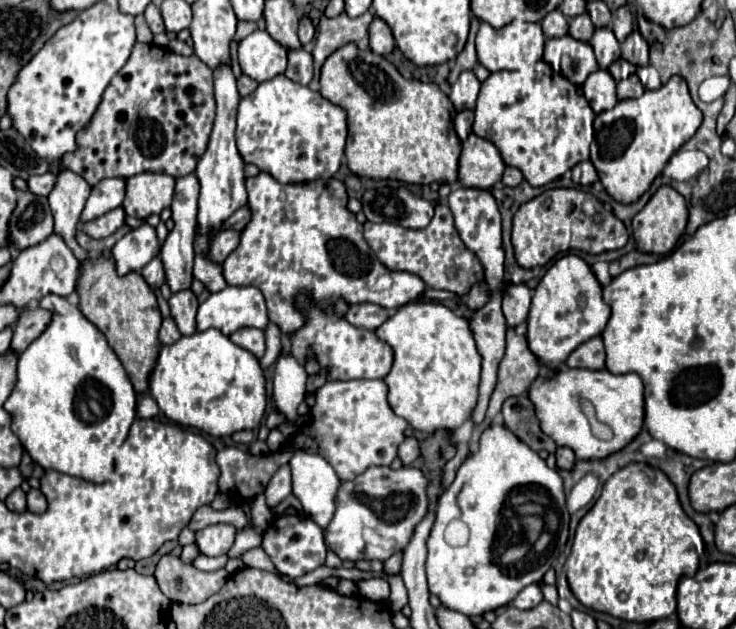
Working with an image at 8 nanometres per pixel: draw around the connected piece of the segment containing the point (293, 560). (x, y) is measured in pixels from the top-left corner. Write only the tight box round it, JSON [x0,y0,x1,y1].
[262,518,326,578]

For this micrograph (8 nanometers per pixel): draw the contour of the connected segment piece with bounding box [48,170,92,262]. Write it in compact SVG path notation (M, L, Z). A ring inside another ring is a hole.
M60 170L56 172L56 186L48 194L48 204L54 216L54 232L62 236L62 240L68 244L68 248L80 262L86 260L88 254L78 246L74 236L90 190L92 188L82 176L68 170Z

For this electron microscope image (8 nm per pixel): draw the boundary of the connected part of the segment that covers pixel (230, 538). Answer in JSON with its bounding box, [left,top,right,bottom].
[196,524,238,556]

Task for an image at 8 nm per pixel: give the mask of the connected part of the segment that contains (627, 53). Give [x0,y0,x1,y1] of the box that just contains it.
[622,32,649,66]

